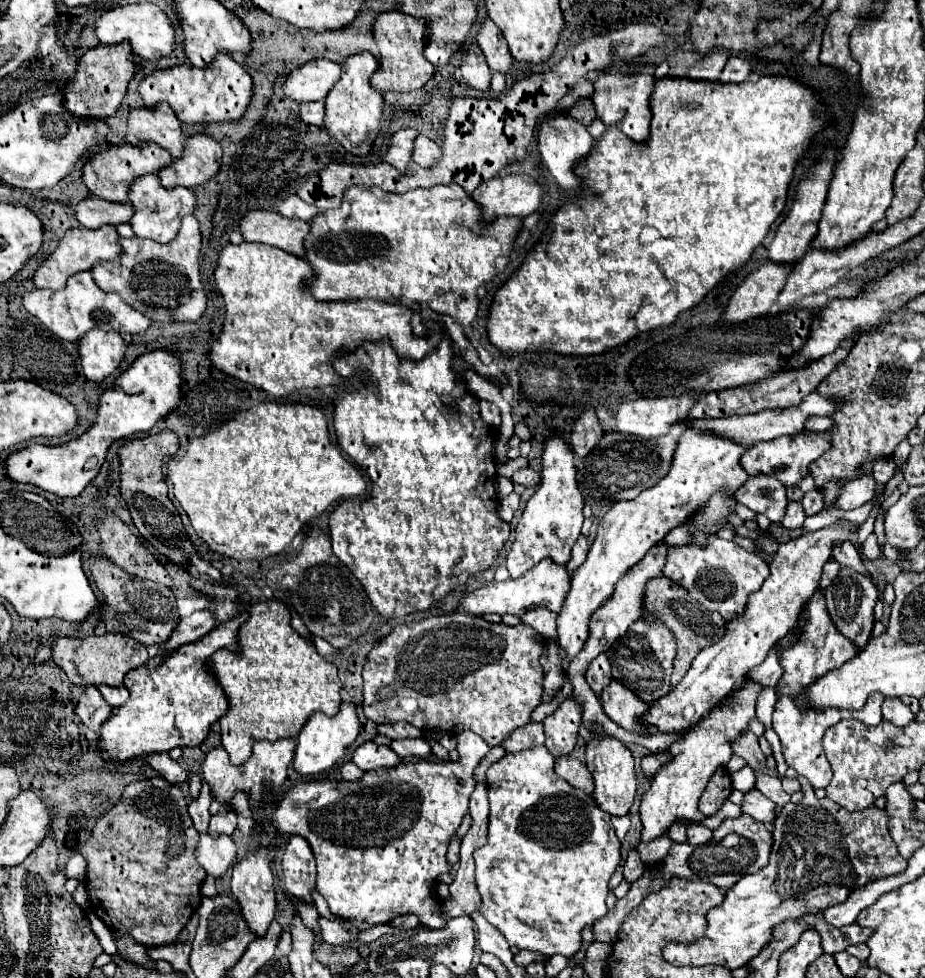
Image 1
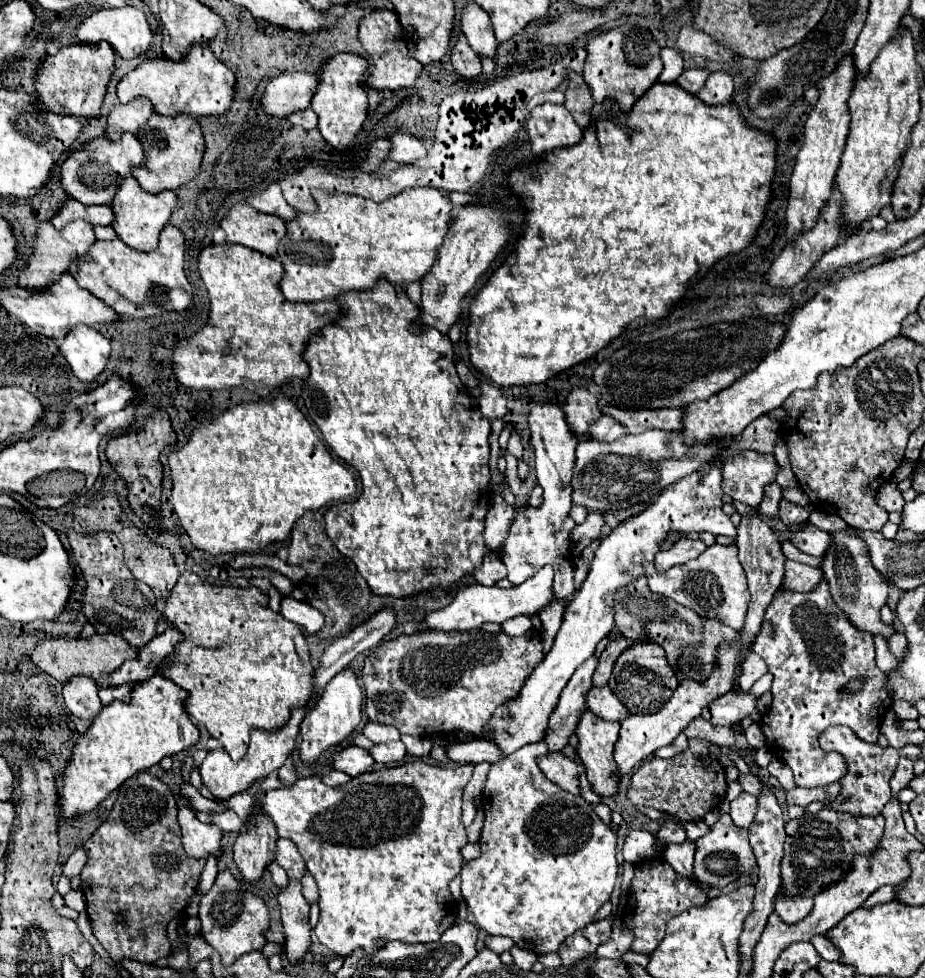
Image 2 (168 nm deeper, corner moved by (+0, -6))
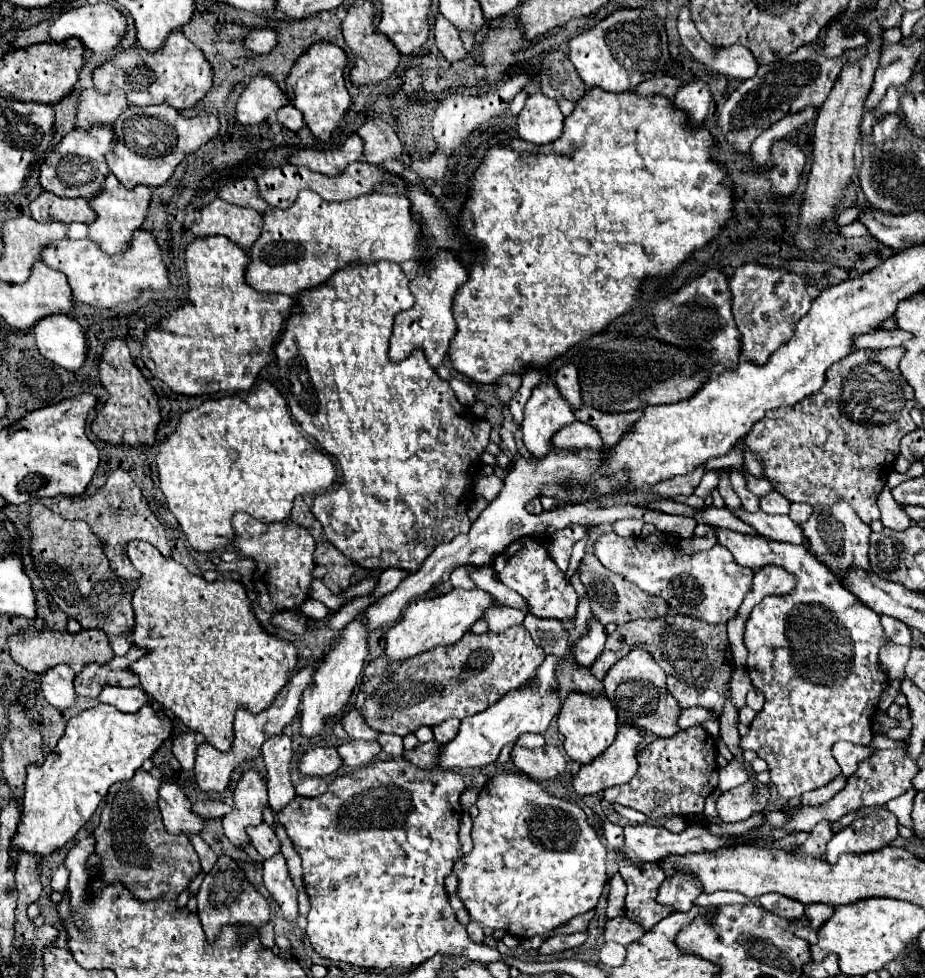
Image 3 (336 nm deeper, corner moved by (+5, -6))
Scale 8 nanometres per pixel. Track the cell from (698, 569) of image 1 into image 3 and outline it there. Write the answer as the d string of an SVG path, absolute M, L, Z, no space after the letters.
M609 532L595 540L593 552L611 572L621 574L649 594L661 596L679 614L693 616L707 624L727 624L737 614L745 594L753 588L755 572L739 566L733 554L721 544L715 544L709 552L695 552L689 556L681 546L669 542L649 544L639 536L623 538Z

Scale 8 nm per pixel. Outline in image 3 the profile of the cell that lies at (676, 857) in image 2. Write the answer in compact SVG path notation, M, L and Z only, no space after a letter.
M679 872L661 884L657 892L657 902L661 906L673 908L673 912L687 912L691 910L693 900L699 894L701 894L701 884L693 876Z

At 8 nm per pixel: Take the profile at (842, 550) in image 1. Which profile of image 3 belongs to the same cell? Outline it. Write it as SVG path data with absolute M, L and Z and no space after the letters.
M729 510L735 518L743 520L745 524L749 524L751 528L755 528L757 534L769 538L769 540L781 540L781 542L793 542L793 544L801 544L801 526L795 524L789 516L769 516L765 512L755 512L749 514L745 510L733 512Z

